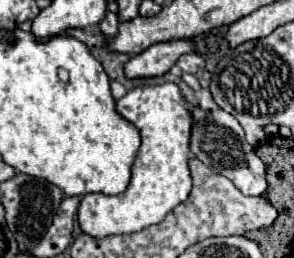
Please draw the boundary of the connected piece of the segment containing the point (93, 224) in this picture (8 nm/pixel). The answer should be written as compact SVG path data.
M163 83L155 87L135 87L129 91L125 97L117 101L117 113L131 121L141 135L141 147L137 153L137 159L131 169L131 183L123 195L103 195L103 193L89 193L81 199L79 205L79 227L85 235L93 239L103 239L109 235L119 235L119 233L135 233L141 231L153 223L161 223L165 215L183 203L189 197L191 191L191 173L187 167L189 161L189 137L191 137L191 113L189 107L183 105L183 95L175 83Z

